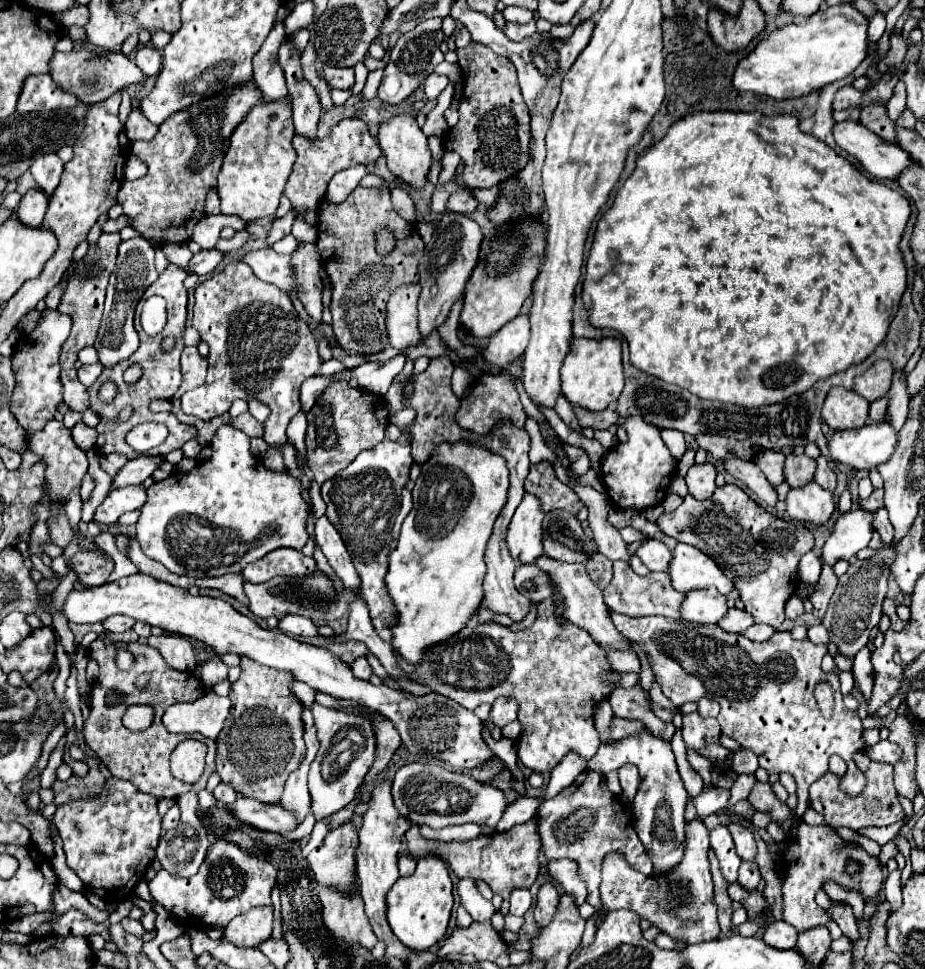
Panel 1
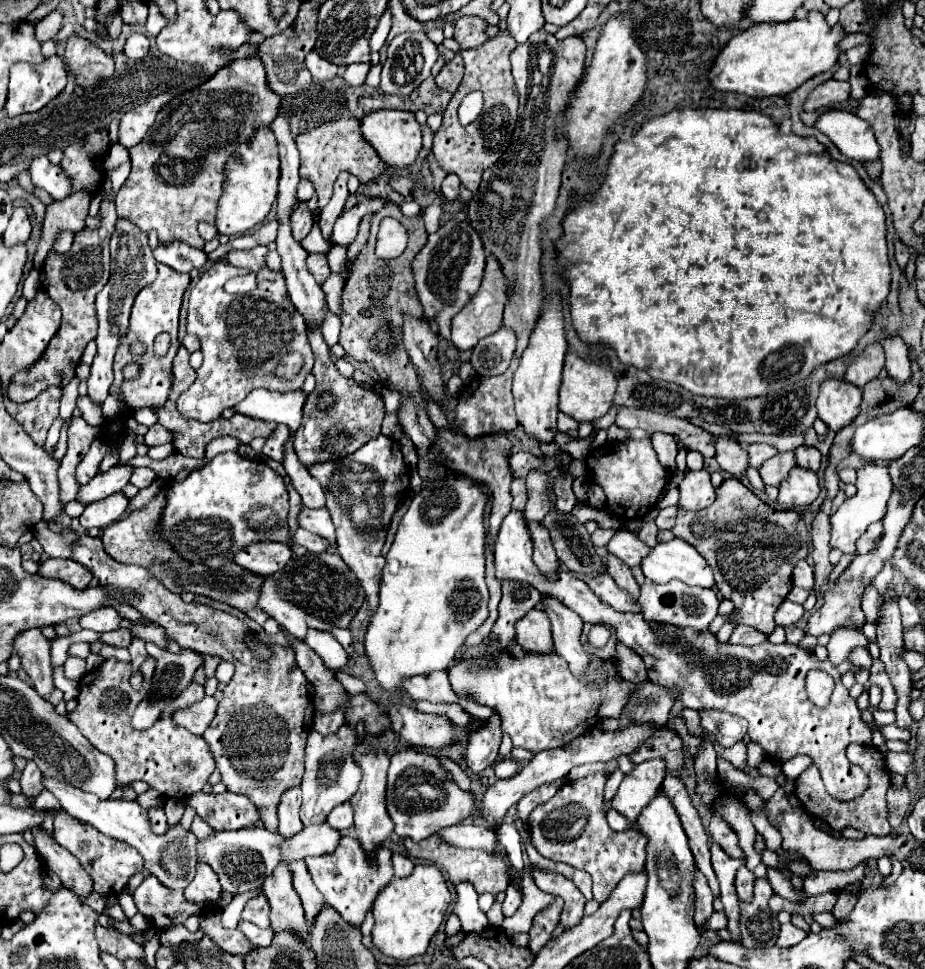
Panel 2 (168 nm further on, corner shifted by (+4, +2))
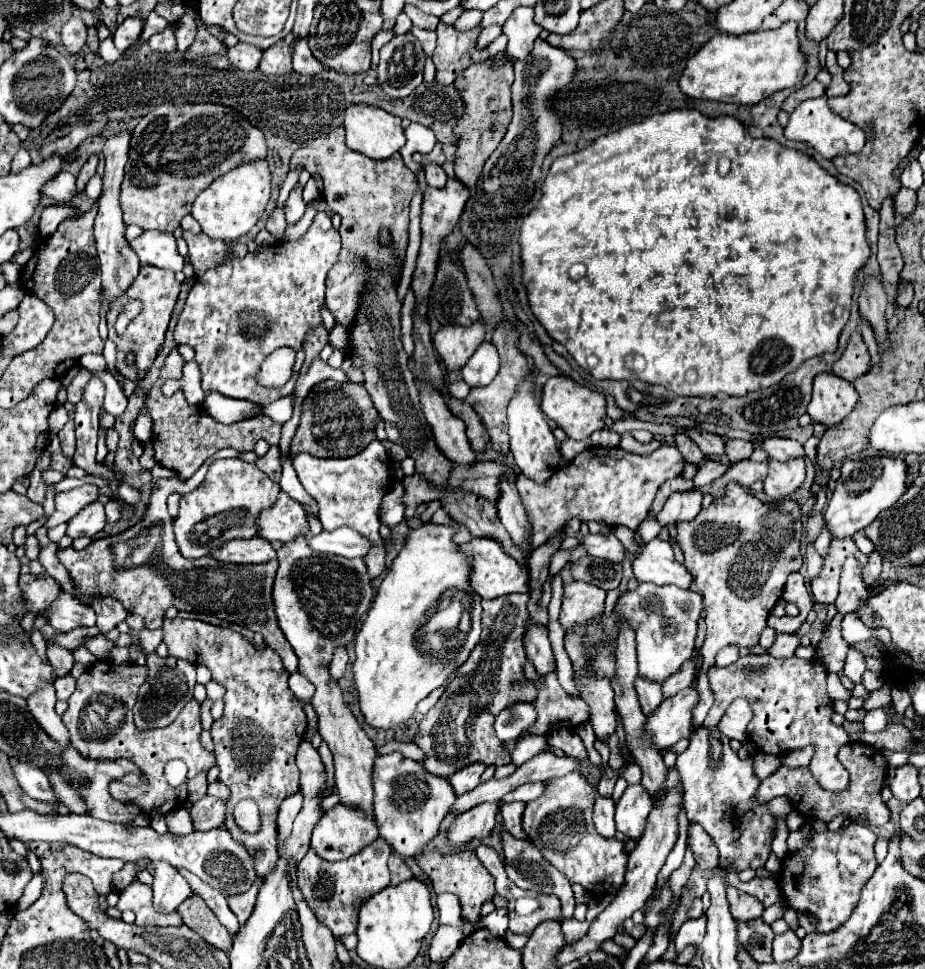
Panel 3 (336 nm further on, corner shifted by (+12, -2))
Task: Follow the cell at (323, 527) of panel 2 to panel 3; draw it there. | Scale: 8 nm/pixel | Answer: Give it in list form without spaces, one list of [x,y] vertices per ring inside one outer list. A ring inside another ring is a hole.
[[[280,492],[276,504],[260,514],[258,526],[260,526],[260,536],[270,542],[280,540],[287,543],[296,540],[296,536],[308,536],[310,532],[304,506],[292,500],[286,492]]]

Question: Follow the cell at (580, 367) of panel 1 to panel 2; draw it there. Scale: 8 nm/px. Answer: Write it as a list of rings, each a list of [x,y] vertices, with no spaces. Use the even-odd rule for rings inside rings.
[[[574,352],[566,356],[560,386],[560,402],[558,402],[560,412],[572,416],[578,422],[594,422],[610,410],[614,392],[616,392],[616,378],[612,376],[610,368],[604,368],[602,364],[594,364],[588,360],[580,360]]]

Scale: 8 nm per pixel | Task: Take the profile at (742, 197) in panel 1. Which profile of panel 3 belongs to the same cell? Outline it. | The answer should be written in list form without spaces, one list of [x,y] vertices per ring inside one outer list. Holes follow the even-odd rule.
[[[684,108],[654,114],[644,122],[624,126],[612,134],[600,136],[596,142],[570,156],[558,158],[542,184],[542,192],[542,200],[524,218],[520,228],[522,282],[528,290],[528,302],[534,316],[556,342],[566,346],[582,368],[586,356],[589,356],[587,369],[594,378],[638,378],[650,384],[660,384],[680,396],[716,396],[720,392],[728,396],[744,396],[778,384],[786,374],[800,368],[800,364],[812,356],[836,352],[838,338],[850,316],[856,272],[866,266],[872,254],[866,240],[862,202],[852,186],[838,182],[814,158],[800,150],[786,148],[768,138],[752,140],[746,126],[732,116],[708,118],[698,110]],[[576,262],[582,262],[588,268],[586,276],[580,280],[568,276],[568,270]]]

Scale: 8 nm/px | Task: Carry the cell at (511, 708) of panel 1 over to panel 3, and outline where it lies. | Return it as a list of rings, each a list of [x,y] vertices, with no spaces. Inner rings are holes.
[[[480,762],[470,764],[470,766],[466,766],[466,768],[458,770],[458,772],[454,772],[454,774],[448,778],[448,782],[452,784],[452,788],[454,788],[456,794],[468,792],[468,790],[472,790],[472,788],[476,788],[476,786],[480,784],[480,776],[482,776],[484,768],[486,768],[486,766],[480,764]]]

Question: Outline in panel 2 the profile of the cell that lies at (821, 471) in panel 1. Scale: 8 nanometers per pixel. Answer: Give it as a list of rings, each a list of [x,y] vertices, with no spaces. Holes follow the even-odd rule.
[[[802,444],[802,446],[798,446],[798,448],[794,450],[794,454],[796,454],[796,464],[798,464],[798,466],[808,468],[808,470],[812,470],[812,472],[818,472],[822,454],[820,454],[814,446],[804,446],[804,444]]]

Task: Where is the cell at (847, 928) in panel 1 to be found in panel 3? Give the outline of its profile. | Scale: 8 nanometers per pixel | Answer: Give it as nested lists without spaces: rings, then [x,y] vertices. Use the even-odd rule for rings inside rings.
[[[734,886],[726,888],[728,894],[728,902],[730,902],[730,912],[736,920],[752,920],[752,918],[760,918],[764,912],[764,904],[744,892],[740,892]]]

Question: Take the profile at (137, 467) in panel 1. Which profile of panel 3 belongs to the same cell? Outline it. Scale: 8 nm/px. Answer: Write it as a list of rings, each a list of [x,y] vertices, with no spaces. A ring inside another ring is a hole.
[[[84,484],[74,490],[58,492],[56,494],[56,510],[50,518],[46,518],[46,528],[54,528],[62,522],[68,522],[72,516],[76,516],[86,504],[96,502],[100,496],[100,488],[96,484]]]

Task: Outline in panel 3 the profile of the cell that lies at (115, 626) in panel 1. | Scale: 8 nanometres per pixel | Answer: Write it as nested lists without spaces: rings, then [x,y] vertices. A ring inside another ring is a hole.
[[[62,592],[60,598],[42,612],[50,616],[50,624],[60,632],[72,632],[76,628],[96,626],[96,614],[90,606],[80,604],[80,600],[72,598],[68,592]]]

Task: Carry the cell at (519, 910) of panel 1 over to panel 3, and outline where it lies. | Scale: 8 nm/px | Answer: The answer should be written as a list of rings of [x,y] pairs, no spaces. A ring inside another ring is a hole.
[[[496,908],[488,916],[482,916],[480,926],[488,928],[494,936],[504,936],[508,930],[508,908]]]

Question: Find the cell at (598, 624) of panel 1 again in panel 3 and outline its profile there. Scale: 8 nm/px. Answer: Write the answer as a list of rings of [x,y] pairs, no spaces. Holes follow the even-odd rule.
[[[636,676],[636,694],[638,694],[644,714],[650,714],[662,702],[660,684],[652,684],[652,680],[640,680],[638,676]]]

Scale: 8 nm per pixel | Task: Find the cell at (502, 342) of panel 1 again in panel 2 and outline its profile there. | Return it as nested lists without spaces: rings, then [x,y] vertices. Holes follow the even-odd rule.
[[[502,326],[498,332],[482,338],[474,346],[470,364],[480,376],[498,376],[510,366],[514,348],[516,336],[512,336],[512,332]]]

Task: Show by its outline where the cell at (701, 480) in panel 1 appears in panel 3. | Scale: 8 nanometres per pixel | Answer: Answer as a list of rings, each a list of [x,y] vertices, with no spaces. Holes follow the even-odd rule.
[[[692,488],[686,492],[672,492],[656,520],[664,524],[676,524],[680,520],[694,520],[702,510],[702,492]]]

